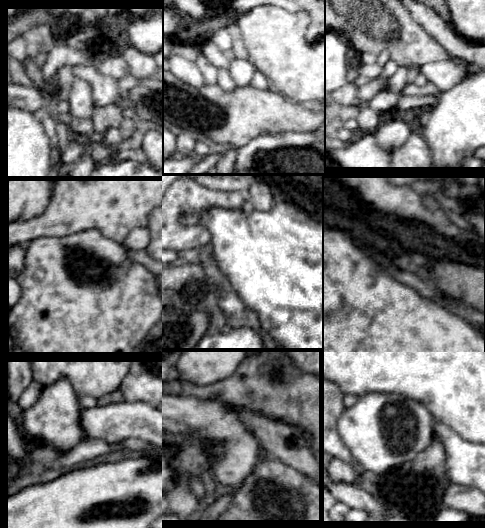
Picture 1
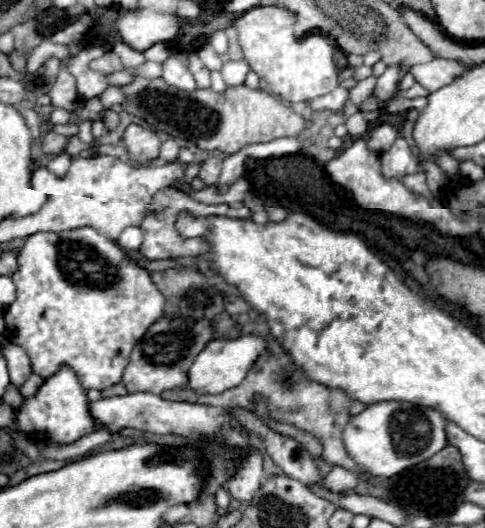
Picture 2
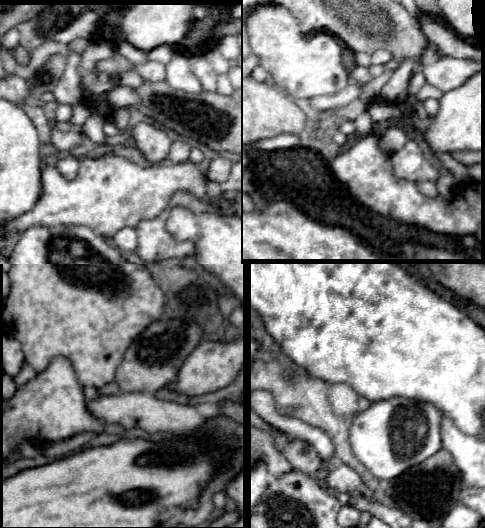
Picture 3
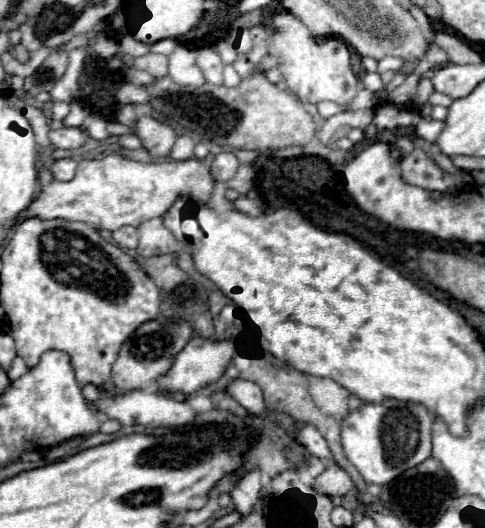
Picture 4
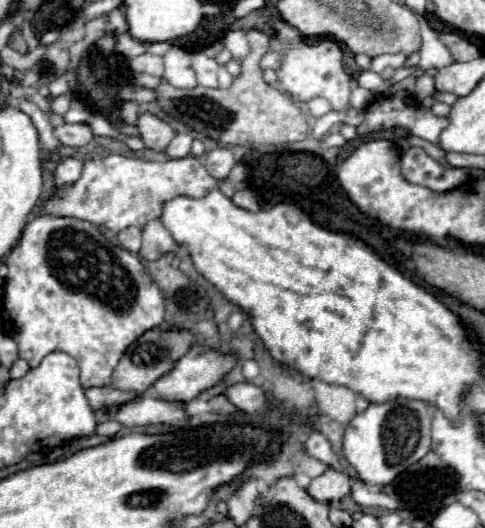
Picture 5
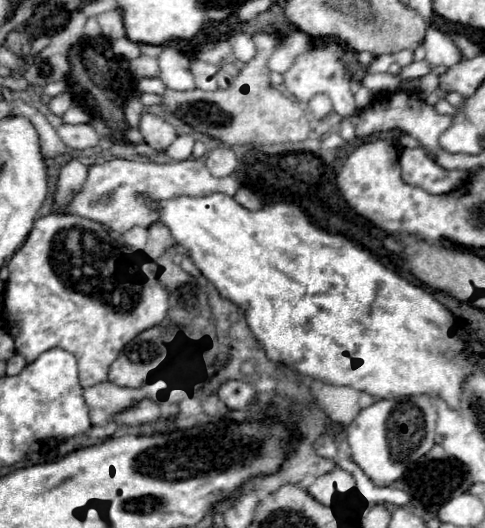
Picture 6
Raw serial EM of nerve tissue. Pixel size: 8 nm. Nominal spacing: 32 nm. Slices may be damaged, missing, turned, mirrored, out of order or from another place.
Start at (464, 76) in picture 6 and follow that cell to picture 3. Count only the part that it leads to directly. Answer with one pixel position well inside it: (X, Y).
(450, 73)

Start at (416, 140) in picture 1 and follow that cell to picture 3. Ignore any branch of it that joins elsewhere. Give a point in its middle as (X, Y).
(409, 165)

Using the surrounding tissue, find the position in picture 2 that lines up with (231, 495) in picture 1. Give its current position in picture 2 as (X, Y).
(240, 507)

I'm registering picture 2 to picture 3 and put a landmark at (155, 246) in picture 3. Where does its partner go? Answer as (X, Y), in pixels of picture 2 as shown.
(161, 246)

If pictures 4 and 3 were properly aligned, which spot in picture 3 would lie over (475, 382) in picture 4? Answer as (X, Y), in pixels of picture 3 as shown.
(480, 377)

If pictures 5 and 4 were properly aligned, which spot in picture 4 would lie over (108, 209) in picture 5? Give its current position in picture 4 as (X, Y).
(104, 210)

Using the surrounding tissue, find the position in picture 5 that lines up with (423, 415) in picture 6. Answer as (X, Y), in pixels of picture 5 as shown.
(419, 421)

